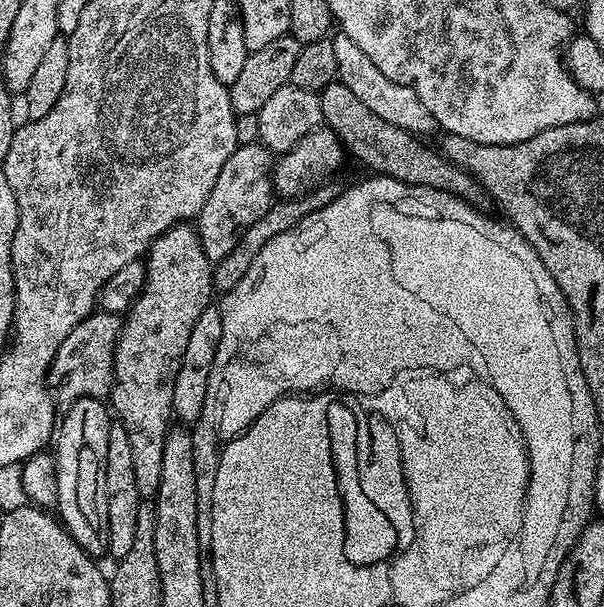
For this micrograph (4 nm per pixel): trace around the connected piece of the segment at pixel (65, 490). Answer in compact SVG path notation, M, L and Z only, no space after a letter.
M81 397L62 414L53 441L59 509L57 517L73 540L92 559L99 559L111 547L111 502L107 500L105 471L112 424L112 414L100 398Z

